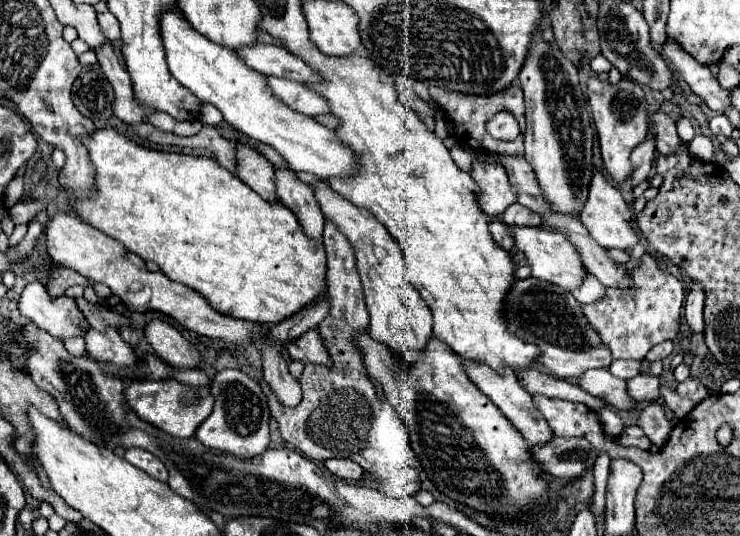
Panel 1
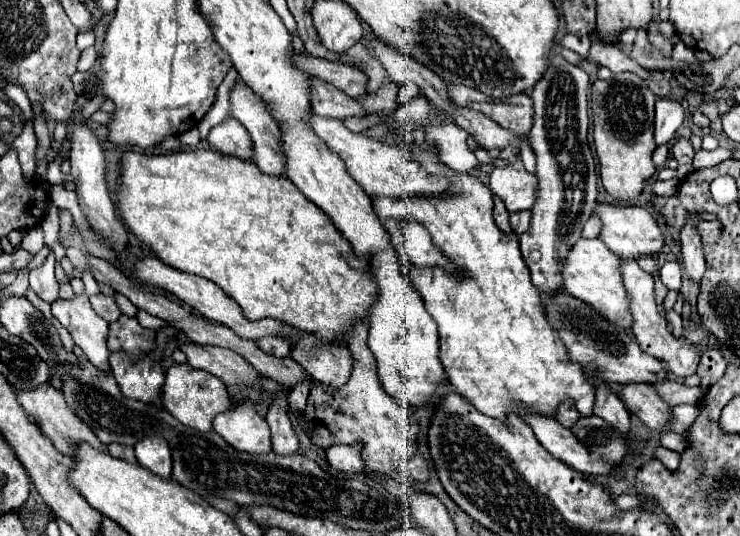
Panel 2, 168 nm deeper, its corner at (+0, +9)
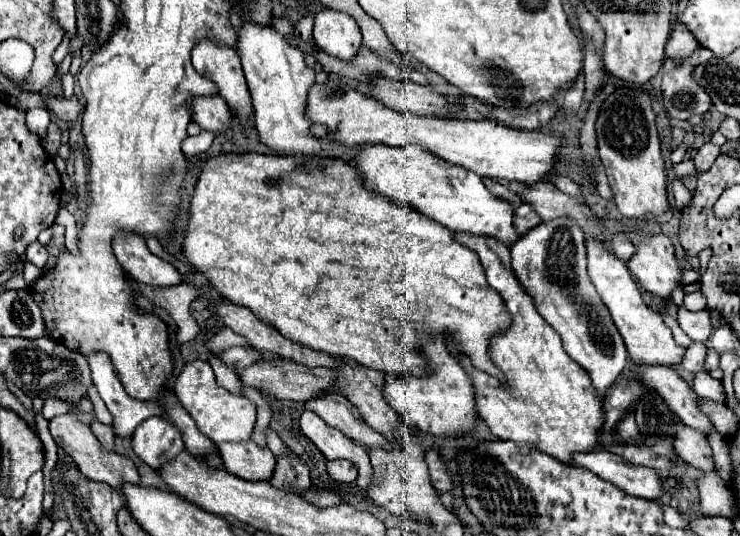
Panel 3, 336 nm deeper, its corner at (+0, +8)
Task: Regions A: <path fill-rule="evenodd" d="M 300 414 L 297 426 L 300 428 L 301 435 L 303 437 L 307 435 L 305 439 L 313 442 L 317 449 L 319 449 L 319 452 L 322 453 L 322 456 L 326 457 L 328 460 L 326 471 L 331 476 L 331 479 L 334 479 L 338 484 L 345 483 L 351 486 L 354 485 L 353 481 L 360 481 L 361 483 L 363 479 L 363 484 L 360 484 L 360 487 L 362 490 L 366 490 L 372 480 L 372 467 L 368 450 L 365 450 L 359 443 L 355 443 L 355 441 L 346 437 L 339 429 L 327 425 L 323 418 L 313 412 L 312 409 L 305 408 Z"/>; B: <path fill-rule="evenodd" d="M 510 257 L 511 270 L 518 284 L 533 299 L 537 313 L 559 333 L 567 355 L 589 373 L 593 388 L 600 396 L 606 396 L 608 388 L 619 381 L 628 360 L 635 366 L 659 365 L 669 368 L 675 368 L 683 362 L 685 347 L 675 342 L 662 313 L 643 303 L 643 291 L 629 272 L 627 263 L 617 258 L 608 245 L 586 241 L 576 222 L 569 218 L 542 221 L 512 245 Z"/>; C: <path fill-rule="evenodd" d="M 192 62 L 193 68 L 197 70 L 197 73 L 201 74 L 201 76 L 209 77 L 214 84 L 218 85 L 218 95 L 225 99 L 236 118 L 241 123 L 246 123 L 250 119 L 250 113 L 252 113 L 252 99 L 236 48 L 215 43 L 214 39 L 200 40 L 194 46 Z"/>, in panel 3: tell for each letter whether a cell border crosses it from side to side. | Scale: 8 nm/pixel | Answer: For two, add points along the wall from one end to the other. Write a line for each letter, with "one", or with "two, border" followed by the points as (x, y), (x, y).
A: two, border (328, 460), (347, 458), (357, 468), (359, 480)
B: two, border (587, 241), (585, 247), (588, 277), (609, 311), (609, 315), (624, 342), (629, 359)
C: one

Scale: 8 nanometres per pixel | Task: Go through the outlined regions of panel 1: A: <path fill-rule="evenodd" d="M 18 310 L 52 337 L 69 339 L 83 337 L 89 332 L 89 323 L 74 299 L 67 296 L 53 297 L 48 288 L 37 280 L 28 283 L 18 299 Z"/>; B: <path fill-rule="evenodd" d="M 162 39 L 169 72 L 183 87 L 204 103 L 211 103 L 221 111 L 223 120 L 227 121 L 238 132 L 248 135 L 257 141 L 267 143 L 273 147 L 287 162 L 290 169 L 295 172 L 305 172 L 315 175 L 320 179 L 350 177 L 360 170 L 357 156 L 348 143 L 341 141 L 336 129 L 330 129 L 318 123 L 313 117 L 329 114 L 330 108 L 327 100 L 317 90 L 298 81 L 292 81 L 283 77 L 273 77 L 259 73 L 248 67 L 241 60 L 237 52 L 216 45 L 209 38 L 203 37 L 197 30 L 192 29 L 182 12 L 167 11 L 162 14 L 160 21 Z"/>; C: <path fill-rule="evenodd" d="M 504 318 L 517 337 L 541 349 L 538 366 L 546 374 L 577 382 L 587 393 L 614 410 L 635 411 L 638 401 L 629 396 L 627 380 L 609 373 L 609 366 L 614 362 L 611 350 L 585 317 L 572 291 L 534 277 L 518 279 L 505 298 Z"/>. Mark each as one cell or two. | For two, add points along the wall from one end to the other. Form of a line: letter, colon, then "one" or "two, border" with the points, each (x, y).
A: one
B: two, border (267, 75), (266, 81), (268, 86), (286, 104), (312, 117)
C: two, border (607, 370), (599, 367), (590, 368), (576, 381)

